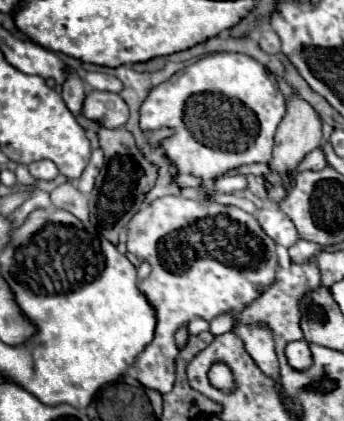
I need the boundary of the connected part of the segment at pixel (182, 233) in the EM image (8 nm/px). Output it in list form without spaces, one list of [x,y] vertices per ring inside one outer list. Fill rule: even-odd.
[[[164,196],[156,198],[152,204],[144,204],[132,220],[126,224],[126,236],[128,236],[128,252],[134,254],[138,260],[146,260],[152,268],[150,276],[146,280],[138,282],[140,292],[146,296],[148,304],[156,312],[156,332],[154,340],[140,352],[134,360],[136,380],[146,386],[154,388],[160,394],[166,394],[172,390],[174,384],[174,358],[176,358],[176,344],[174,334],[178,328],[186,326],[194,318],[204,318],[206,322],[214,320],[220,314],[230,312],[234,316],[234,328],[232,332],[242,340],[246,352],[254,360],[254,364],[274,382],[280,380],[278,372],[278,358],[274,352],[274,336],[270,328],[266,328],[260,322],[242,324],[240,314],[244,308],[248,308],[250,302],[254,302],[266,288],[274,284],[276,268],[278,268],[278,256],[276,256],[276,242],[260,228],[258,220],[236,208],[236,206],[222,206],[216,202],[206,200],[188,200],[182,196]]]

